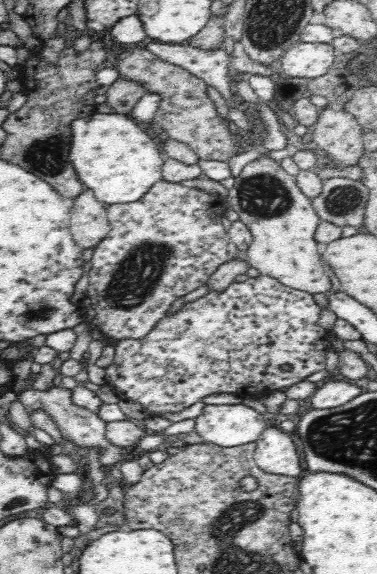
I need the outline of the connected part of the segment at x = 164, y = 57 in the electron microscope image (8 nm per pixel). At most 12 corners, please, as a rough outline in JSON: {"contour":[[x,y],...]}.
{"contour":[[155,40],[146,47],[215,87],[228,109],[230,92],[224,48],[204,50],[188,43]]}

